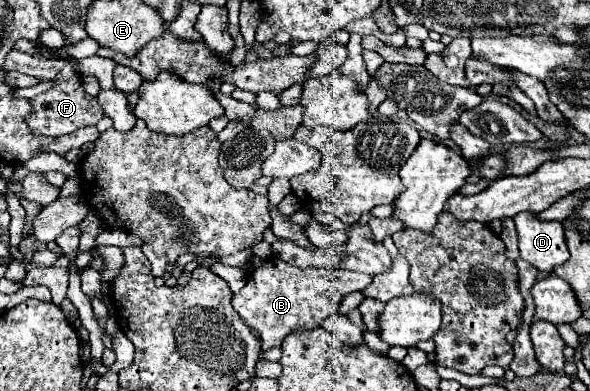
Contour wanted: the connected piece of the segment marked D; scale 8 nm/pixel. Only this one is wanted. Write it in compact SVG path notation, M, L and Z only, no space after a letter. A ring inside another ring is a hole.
M519 213L513 217L521 259L537 267L539 273L551 275L557 265L563 265L569 259L565 229L559 221L539 221L533 213Z

